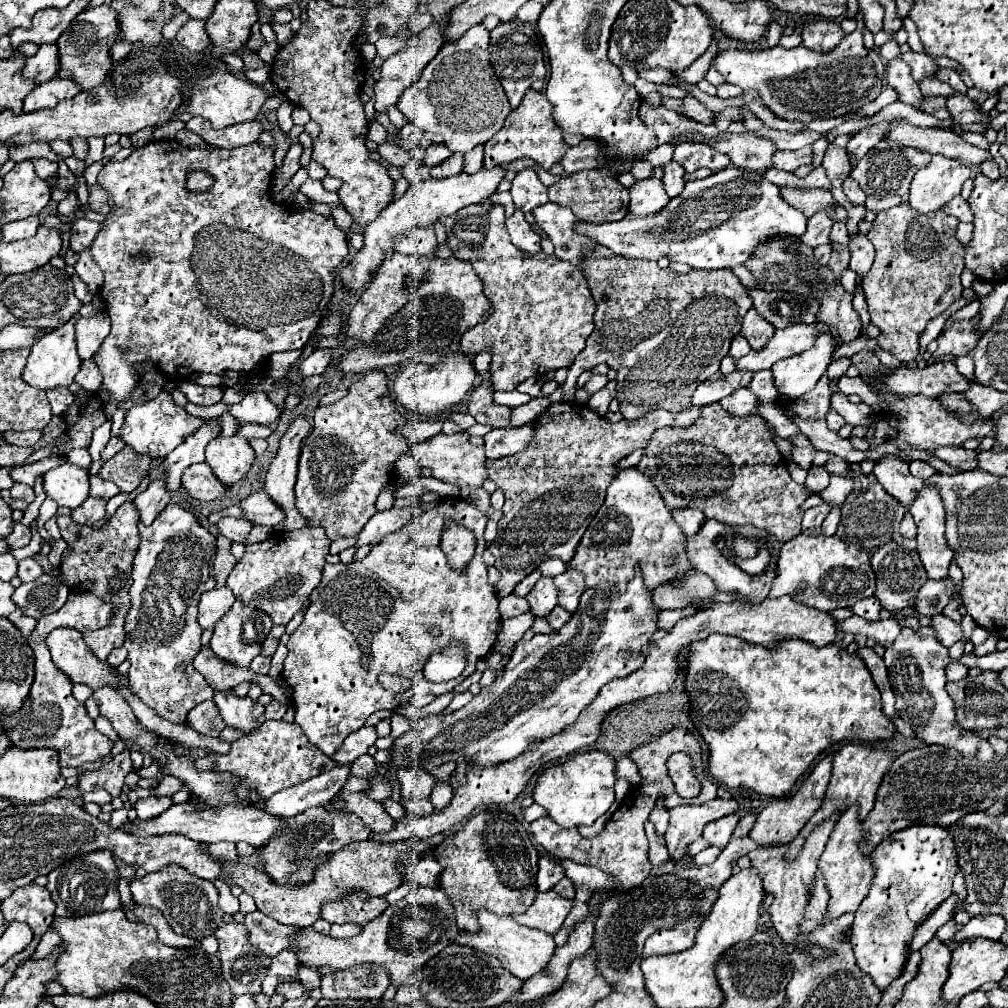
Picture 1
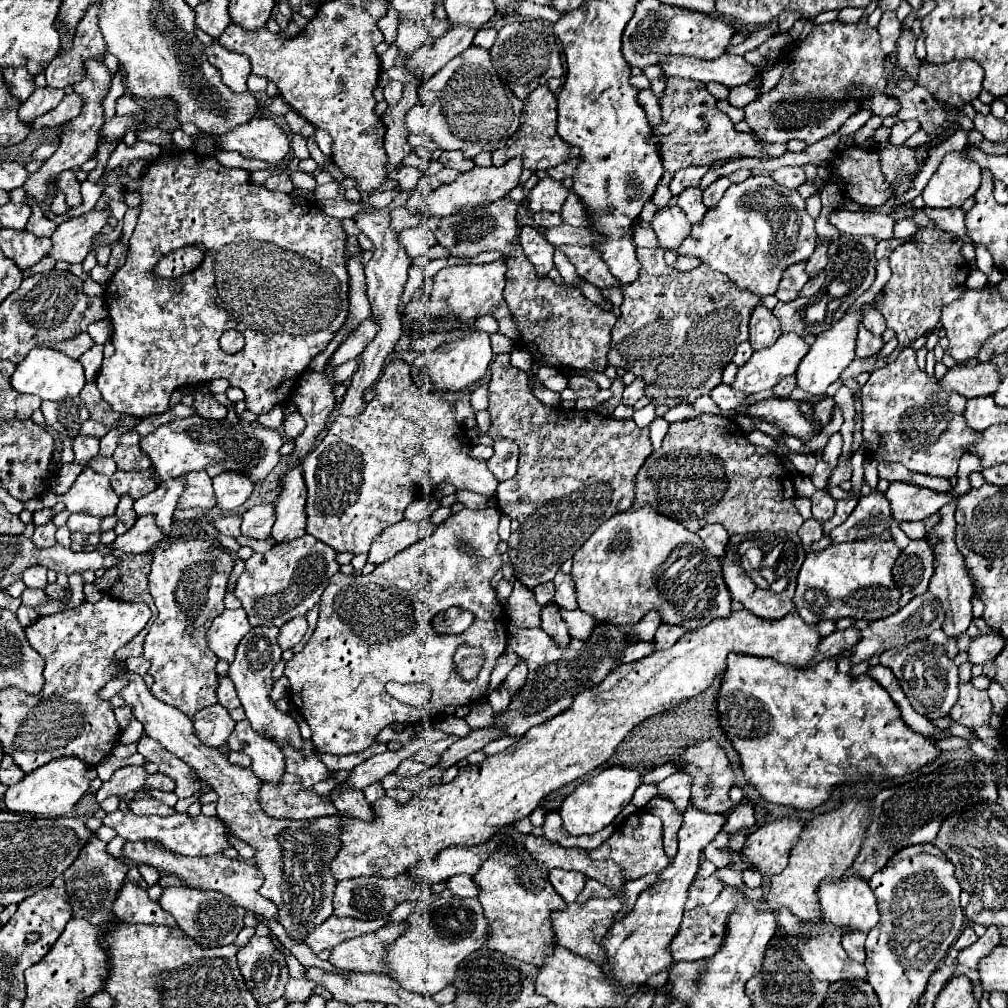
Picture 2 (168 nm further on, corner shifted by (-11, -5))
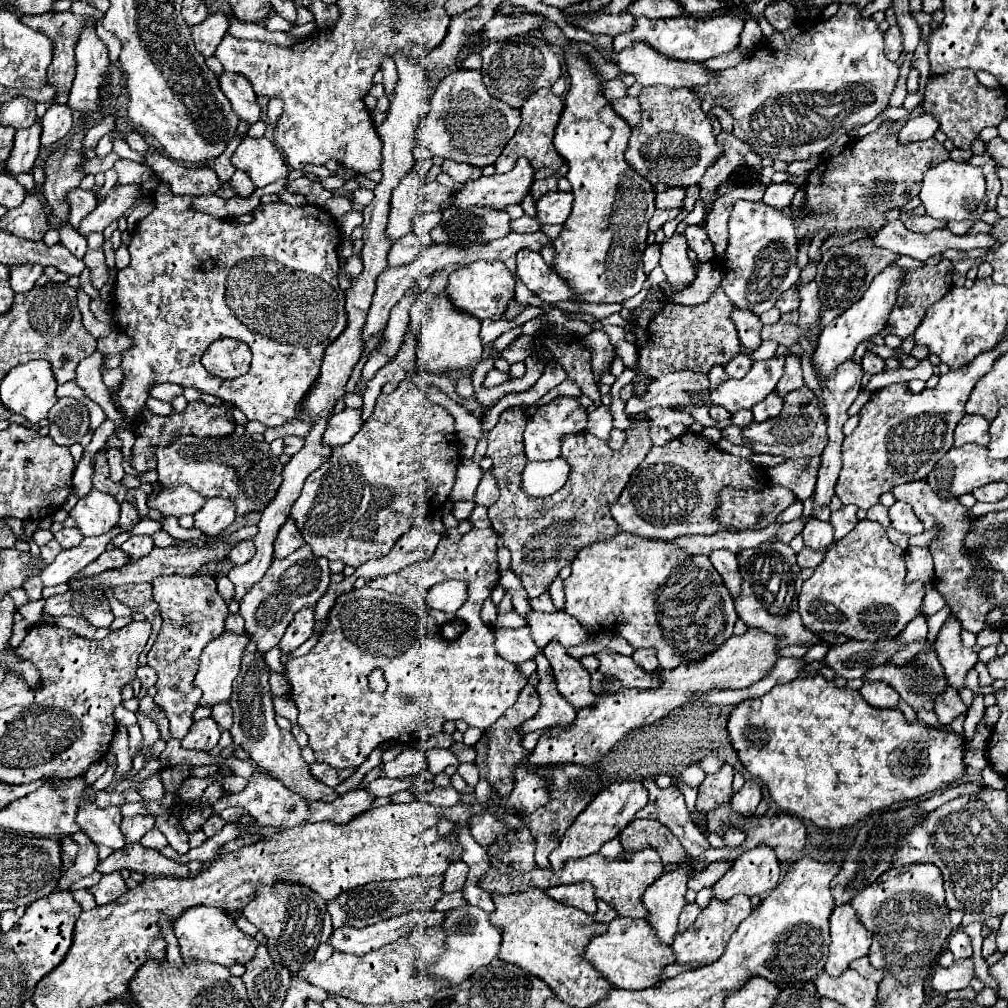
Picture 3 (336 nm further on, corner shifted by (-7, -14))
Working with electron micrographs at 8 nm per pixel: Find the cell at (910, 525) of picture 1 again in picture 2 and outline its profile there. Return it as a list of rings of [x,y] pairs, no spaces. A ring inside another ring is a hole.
[[[904,521],[900,529],[906,533],[908,539],[922,539],[924,537],[924,523],[922,521]]]

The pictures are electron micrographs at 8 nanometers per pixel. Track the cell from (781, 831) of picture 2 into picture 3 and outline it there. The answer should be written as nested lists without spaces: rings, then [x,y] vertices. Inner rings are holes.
[[[760,844],[740,854],[732,868],[714,884],[714,896],[728,900],[734,894],[762,896],[776,888],[780,880],[780,862],[770,846]]]

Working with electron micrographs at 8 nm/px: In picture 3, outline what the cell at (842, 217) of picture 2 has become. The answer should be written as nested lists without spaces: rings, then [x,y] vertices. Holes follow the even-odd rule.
[[[900,220],[890,222],[882,226],[874,236],[870,236],[876,246],[888,248],[896,254],[912,256],[916,260],[926,260],[934,254],[944,252],[946,248],[956,248],[956,250],[972,250],[972,248],[990,248],[994,238],[988,234],[962,234],[956,236],[948,228],[942,230],[932,230],[930,234],[916,234]]]

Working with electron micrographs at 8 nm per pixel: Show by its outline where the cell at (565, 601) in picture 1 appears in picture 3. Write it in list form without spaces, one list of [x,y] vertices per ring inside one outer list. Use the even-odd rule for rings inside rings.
[[[556,578],[556,580],[552,582],[552,586],[548,588],[550,598],[552,598],[556,610],[564,610],[564,604],[566,604],[566,600],[564,600],[564,586],[562,586],[562,584],[564,584],[564,580],[562,580],[562,578]]]

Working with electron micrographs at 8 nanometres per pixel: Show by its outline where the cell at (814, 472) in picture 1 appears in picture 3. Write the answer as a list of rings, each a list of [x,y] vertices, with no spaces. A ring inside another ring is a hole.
[[[810,518],[806,522],[806,528],[802,532],[806,546],[816,548],[816,550],[824,550],[834,542],[834,530],[830,522],[822,522],[818,518]]]

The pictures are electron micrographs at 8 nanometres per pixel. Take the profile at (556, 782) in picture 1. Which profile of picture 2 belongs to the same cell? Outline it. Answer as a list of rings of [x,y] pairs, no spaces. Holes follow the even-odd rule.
[[[622,767],[602,769],[598,775],[584,781],[580,787],[576,787],[576,791],[572,795],[568,795],[564,799],[564,803],[562,803],[560,811],[558,811],[560,817],[562,817],[564,829],[574,837],[590,835],[590,833],[596,833],[596,831],[604,829],[632,801],[632,795],[640,787],[640,783],[642,783],[640,771],[622,769]]]

